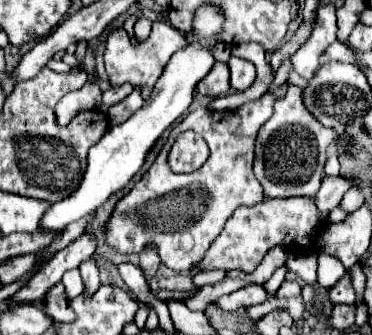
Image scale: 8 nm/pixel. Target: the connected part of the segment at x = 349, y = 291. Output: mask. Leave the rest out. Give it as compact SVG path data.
M346 274L334 288L332 288L332 302L336 304L352 304L352 296L356 296L352 284L350 284L350 274Z

